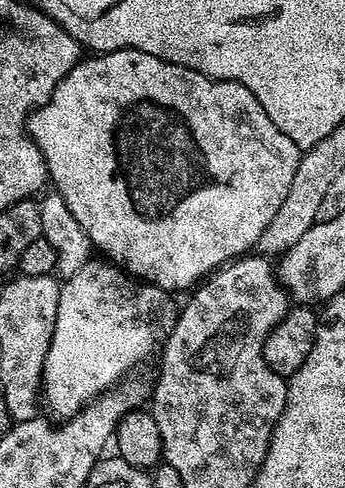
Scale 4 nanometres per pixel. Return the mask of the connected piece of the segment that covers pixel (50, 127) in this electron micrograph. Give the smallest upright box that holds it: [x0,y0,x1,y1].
[28,49,300,292]

